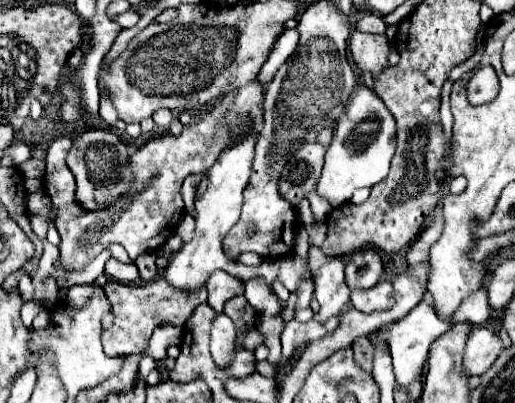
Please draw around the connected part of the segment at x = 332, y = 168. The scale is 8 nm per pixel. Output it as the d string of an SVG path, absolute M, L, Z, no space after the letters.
M357 83L353 87L353 93L349 95L345 113L337 121L333 141L327 149L323 173L317 183L319 195L329 199L333 207L339 207L341 203L351 199L355 189L373 187L383 181L389 173L389 163L395 153L395 133L397 127L393 115L389 113L385 103L381 103L381 97L367 85Z

